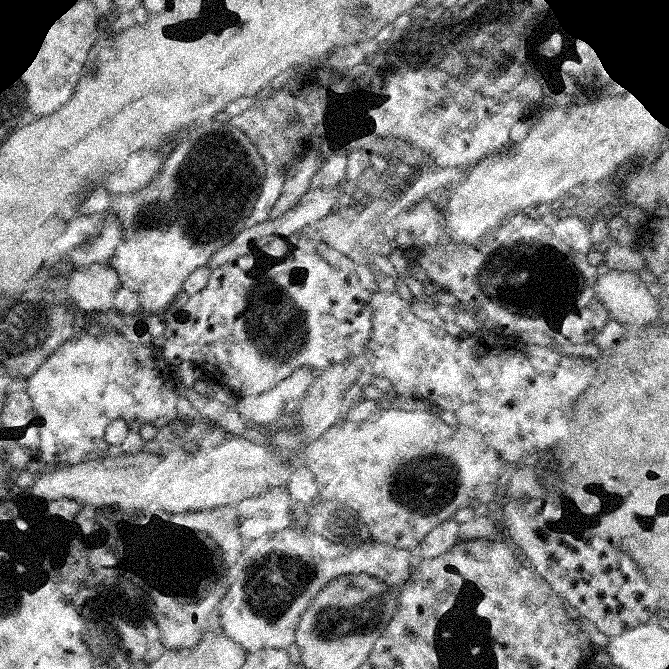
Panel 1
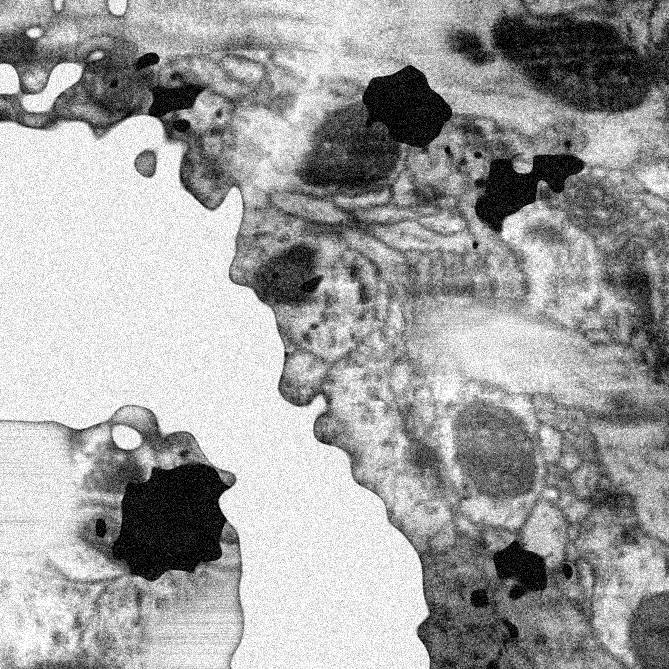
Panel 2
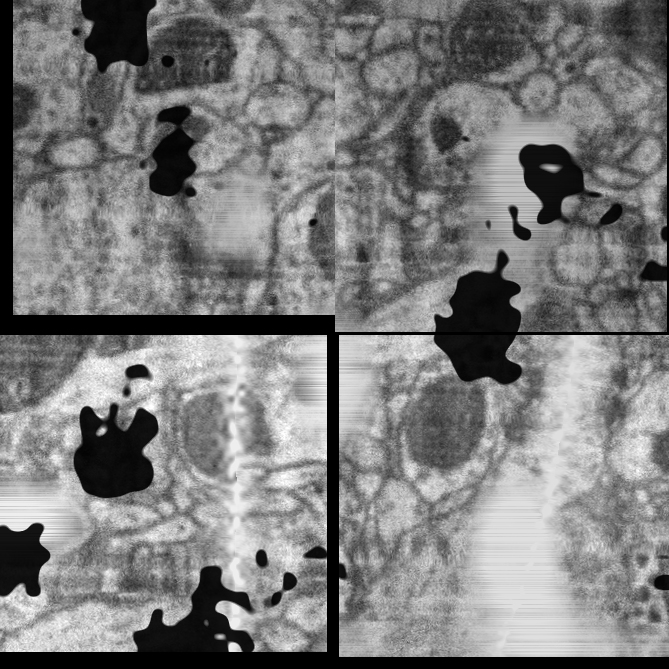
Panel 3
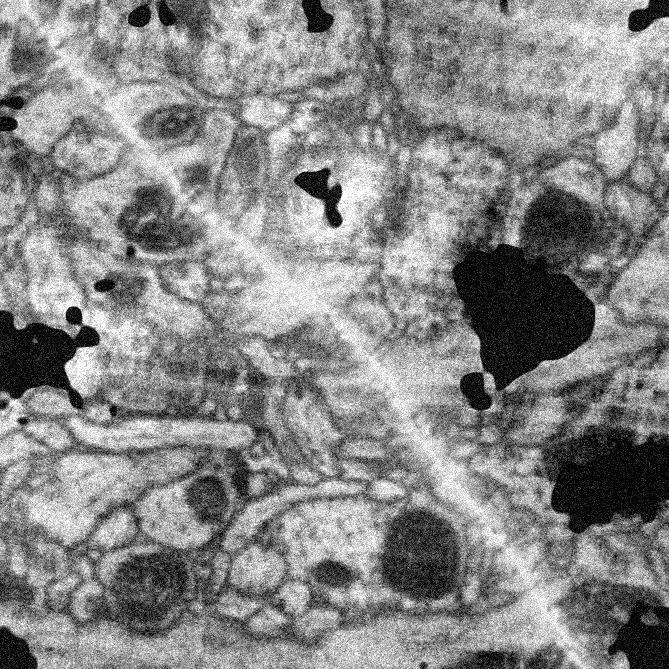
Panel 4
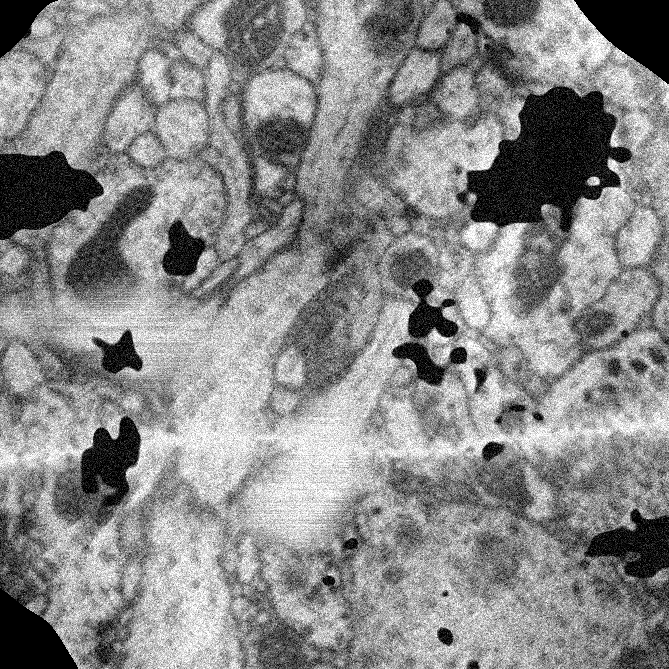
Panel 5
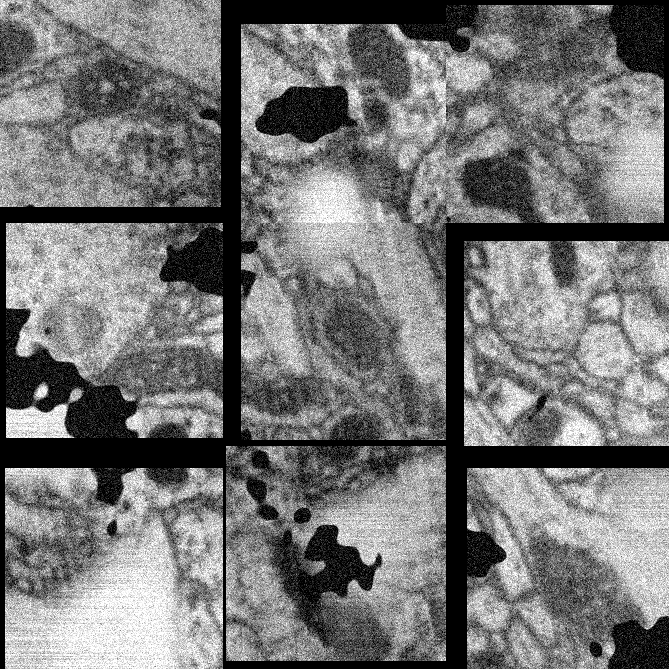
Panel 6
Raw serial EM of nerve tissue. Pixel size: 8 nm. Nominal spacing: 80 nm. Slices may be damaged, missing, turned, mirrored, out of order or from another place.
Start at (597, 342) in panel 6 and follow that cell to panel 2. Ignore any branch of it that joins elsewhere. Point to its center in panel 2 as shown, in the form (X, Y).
(200, 111)

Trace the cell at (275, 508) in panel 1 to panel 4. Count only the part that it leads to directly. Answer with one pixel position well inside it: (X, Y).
(192, 280)

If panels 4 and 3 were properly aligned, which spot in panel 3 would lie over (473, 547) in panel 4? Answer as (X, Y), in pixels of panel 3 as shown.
(169, 450)

